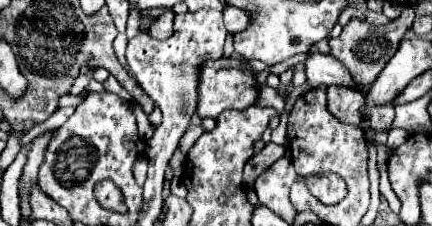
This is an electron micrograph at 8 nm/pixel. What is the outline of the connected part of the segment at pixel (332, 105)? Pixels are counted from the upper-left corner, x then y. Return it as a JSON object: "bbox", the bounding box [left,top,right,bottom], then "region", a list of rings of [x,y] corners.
{"bbox":[327,86,365,126],"region":[[[329,86],[327,100],[329,100],[329,110],[337,120],[345,124],[355,124],[355,126],[363,122],[365,96],[359,90],[351,90],[343,86]]]}

